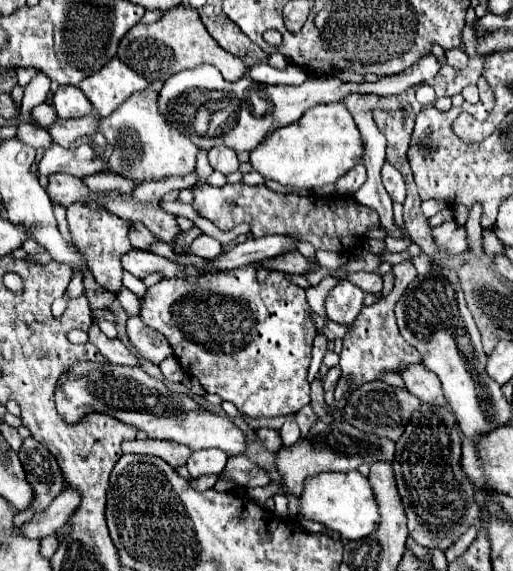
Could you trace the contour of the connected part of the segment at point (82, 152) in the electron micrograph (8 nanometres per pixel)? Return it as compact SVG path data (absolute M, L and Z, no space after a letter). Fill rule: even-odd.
M52 144L50 150L46 150L44 158L40 160L40 174L52 176L52 174L68 174L68 176L84 176L84 174L96 174L98 168L102 168L106 160L96 160L94 152L88 144L80 144L74 152Z

